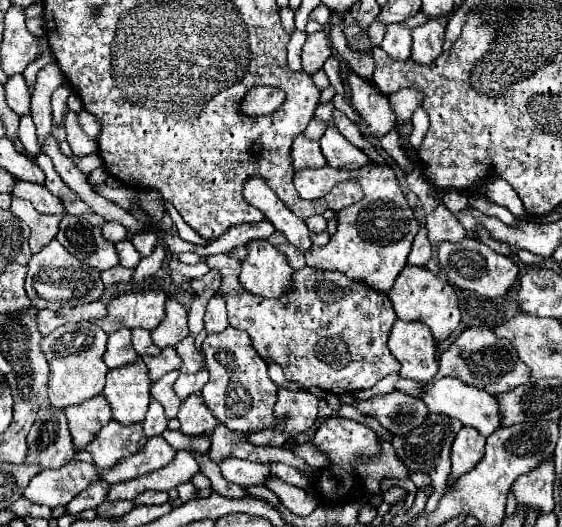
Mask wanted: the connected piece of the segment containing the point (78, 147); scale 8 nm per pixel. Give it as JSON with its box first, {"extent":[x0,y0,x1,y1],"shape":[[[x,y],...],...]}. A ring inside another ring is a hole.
{"extent":[64,111,98,157],"shape":[[[68,111],[66,113],[64,129],[66,129],[66,135],[68,135],[66,141],[70,143],[72,153],[76,157],[84,157],[84,155],[90,155],[90,153],[96,153],[98,151],[98,141],[96,139],[90,139],[88,135],[84,135],[82,127],[78,125],[78,115],[74,111]]]}

